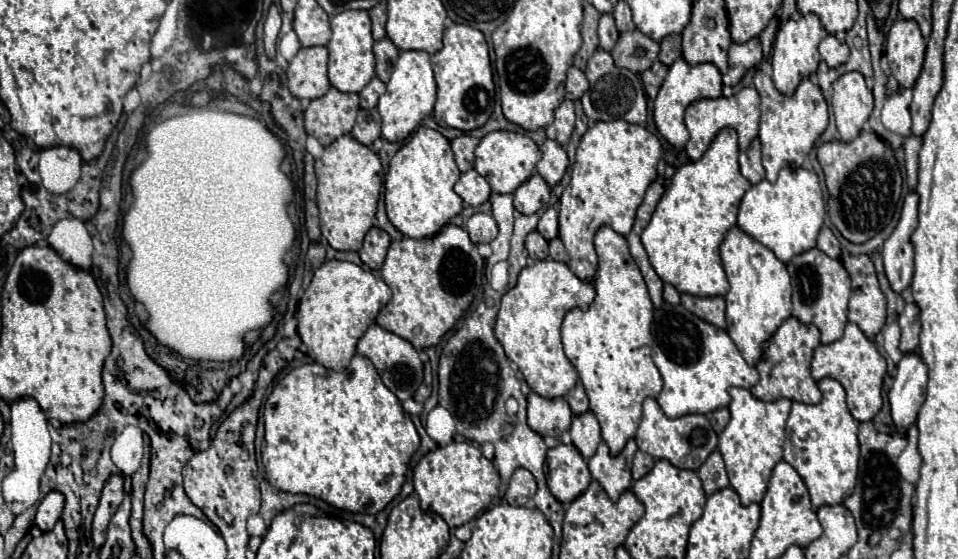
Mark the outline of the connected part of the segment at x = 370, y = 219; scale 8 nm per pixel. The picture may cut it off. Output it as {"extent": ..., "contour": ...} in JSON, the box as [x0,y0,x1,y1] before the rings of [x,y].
{"extent":[316,134,384,251],"contour":[[[352,134],[340,136],[316,162],[318,178],[318,210],[322,236],[334,250],[358,251],[366,232],[374,224],[376,204],[384,182],[384,170],[380,158],[364,144],[356,142]]]}

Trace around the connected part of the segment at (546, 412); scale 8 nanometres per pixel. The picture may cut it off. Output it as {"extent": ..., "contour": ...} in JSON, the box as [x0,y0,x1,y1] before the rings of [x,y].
{"extent":[528,392,572,438],"contour":[[[536,392],[528,394],[528,426],[542,434],[560,438],[570,428],[572,410],[564,398],[544,398]]]}

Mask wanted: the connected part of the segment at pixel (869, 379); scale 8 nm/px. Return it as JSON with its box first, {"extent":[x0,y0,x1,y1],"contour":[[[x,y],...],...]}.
{"extent":[812,322,886,422],"contour":[[[848,322],[844,336],[830,344],[820,344],[812,356],[812,378],[822,380],[824,376],[838,380],[846,390],[846,400],[852,416],[858,422],[868,422],[876,416],[882,406],[882,380],[886,374],[886,360],[880,356],[876,344],[864,336],[864,332]]]}

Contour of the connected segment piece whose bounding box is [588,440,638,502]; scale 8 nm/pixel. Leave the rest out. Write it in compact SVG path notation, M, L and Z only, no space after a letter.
M628 440L624 450L618 456L612 456L610 448L604 442L600 442L596 454L588 460L590 474L602 484L602 488L608 492L612 502L616 502L616 498L632 484L630 468L636 450L638 450L636 442Z

